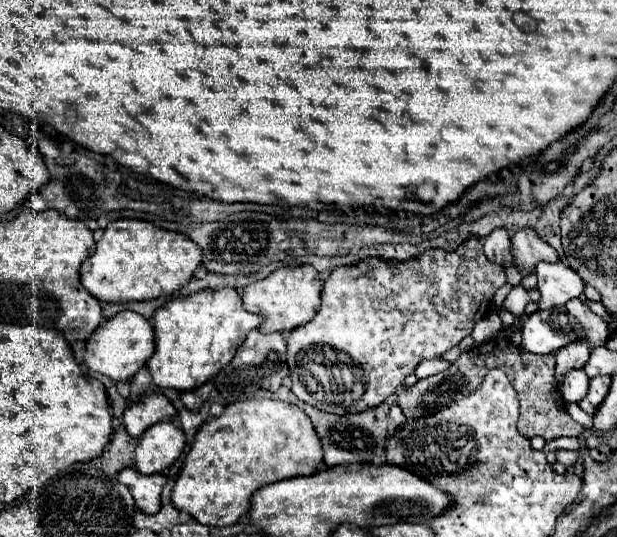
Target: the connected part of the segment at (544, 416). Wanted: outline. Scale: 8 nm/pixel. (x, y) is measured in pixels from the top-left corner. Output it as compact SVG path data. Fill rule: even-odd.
M499 339L495 347L479 347L459 355L459 359L445 371L419 379L413 387L405 387L399 391L399 407L407 419L423 417L433 413L435 409L445 407L449 401L457 401L461 395L469 395L481 383L489 369L503 369L511 377L513 389L519 393L520 415L517 430L525 437L543 437L543 439L557 439L557 437L577 437L583 427L571 419L567 409L559 405L559 395L555 389L555 359L553 355L533 355L521 347L513 347L507 339ZM525 414L525 416L521 416Z

